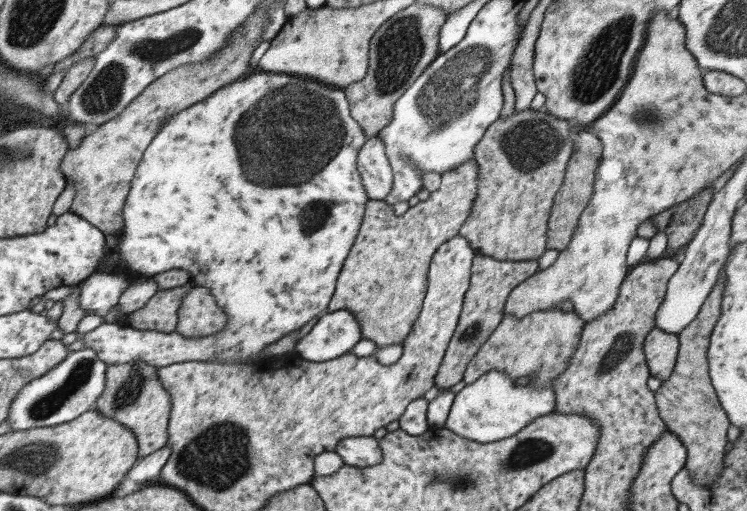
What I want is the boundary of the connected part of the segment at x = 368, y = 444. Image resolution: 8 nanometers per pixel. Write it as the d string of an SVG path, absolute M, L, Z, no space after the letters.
M373 436L346 437L338 442L335 452L344 464L364 469L382 460L378 441L378 438Z

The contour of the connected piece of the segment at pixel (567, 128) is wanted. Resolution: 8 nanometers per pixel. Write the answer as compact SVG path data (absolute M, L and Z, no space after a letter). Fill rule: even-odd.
M542 109L514 112L506 120L498 118L475 147L478 164L477 196L470 214L460 227L459 235L468 240L476 254L501 261L537 260L547 242L547 222L550 220L554 197L564 181L565 171L574 149L574 124L552 117Z

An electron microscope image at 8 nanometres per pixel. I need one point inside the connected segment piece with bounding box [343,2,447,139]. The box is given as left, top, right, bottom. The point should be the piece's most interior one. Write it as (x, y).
(402, 48)

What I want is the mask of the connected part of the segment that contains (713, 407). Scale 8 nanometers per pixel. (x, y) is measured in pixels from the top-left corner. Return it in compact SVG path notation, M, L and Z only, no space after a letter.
M722 268L718 280L706 297L698 315L678 334L679 352L672 374L664 380L658 390L655 390L655 401L660 418L686 447L685 468L688 470L688 476L692 476L694 484L702 488L708 488L714 480L718 480L724 468L724 456L726 456L726 444L728 444L727 432L731 424L711 384L708 362L710 336L722 314L724 284L726 284L726 275Z

